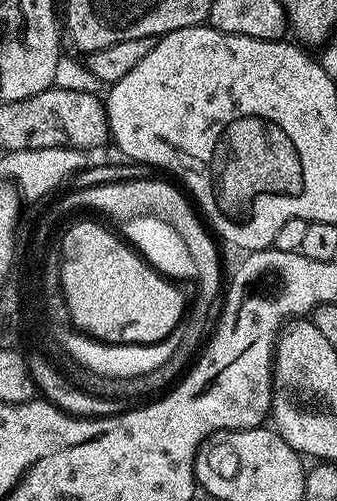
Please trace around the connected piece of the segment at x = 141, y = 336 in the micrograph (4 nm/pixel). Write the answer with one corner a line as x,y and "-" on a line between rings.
75,223
63,235
60,285
68,303
71,323
76,331
82,331
89,338
103,343
161,342
175,327
180,326
184,318
183,295
170,278
156,271
139,252
124,242
110,226
107,227
99,223

